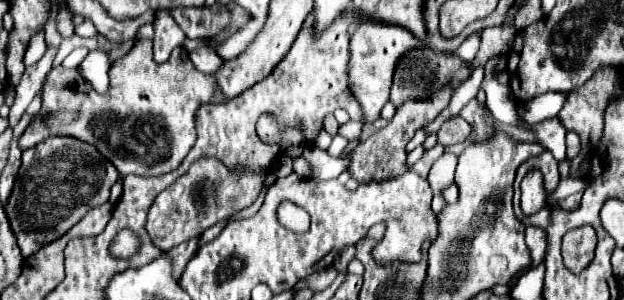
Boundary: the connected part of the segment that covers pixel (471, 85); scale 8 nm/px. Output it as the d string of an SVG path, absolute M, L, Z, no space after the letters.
M480 64L480 66L473 71L471 77L462 86L456 89L451 98L450 104L434 121L425 126L427 137L432 133L437 132L443 122L448 120L448 118L459 114L462 108L464 108L472 98L477 96L480 84L484 78L484 66L485 64Z

